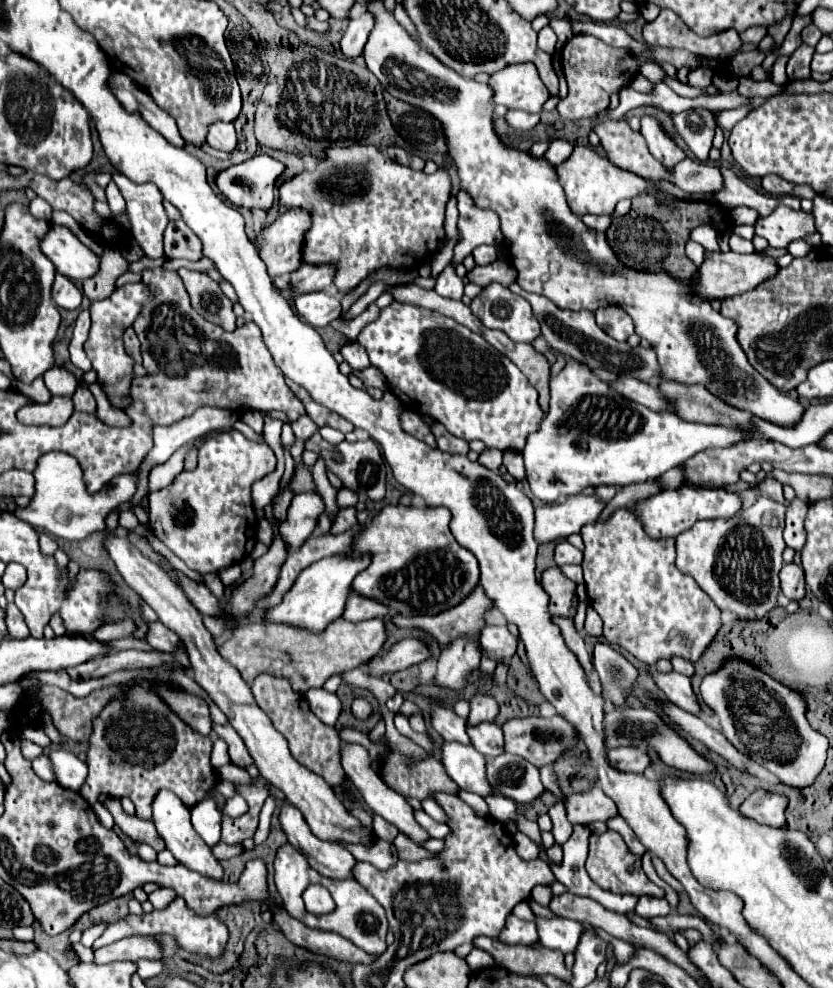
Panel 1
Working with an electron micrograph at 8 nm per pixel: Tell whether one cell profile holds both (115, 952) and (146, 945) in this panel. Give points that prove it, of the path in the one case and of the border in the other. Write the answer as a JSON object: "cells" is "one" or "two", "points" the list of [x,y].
{"cells":"one","points":[[130,947]]}

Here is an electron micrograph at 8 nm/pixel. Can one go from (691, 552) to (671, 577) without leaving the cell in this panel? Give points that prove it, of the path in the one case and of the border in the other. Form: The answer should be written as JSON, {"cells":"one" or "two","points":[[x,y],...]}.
{"cells":"two","points":[[675,539],[677,568],[683,574],[695,579],[700,589],[703,589],[717,605],[717,608],[720,608],[722,611]]}

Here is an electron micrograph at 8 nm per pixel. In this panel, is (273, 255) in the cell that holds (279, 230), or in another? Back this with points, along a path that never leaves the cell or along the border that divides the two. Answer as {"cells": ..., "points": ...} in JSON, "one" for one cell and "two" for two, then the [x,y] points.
{"cells":"one","points":[[272,254]]}

